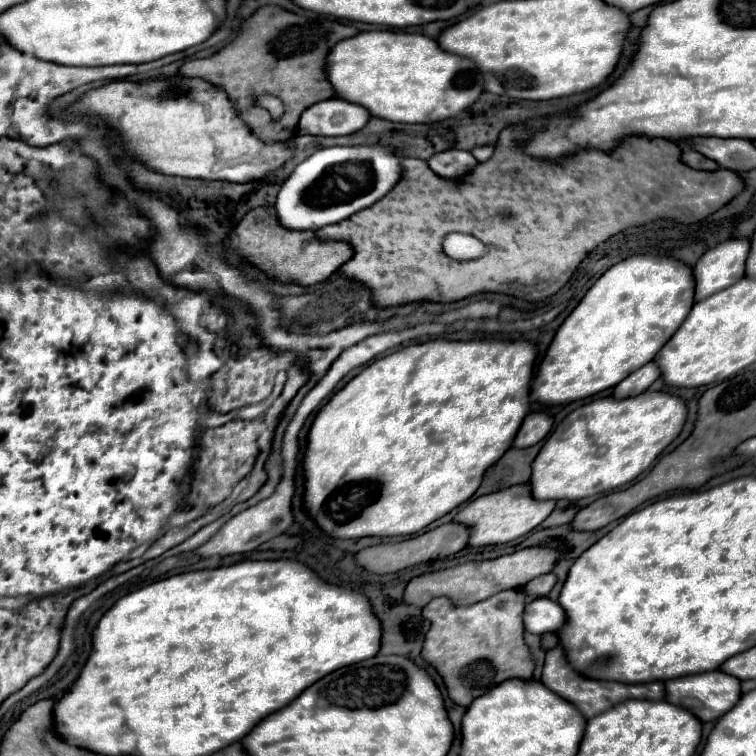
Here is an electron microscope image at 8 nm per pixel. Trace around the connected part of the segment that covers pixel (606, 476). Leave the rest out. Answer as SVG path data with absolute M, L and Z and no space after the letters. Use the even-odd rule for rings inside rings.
M642 393L616 401L614 397L594 399L566 415L544 441L532 461L532 499L582 499L618 489L652 467L660 453L682 431L686 405L668 393Z

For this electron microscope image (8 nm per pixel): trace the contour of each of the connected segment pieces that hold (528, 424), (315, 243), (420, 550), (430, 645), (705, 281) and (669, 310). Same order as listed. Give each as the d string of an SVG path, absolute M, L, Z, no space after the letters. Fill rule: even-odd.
M544 411L528 413L512 441L512 447L524 449L524 447L536 445L550 433L550 429L552 429L552 417L548 413L544 413Z
M258 207L248 211L244 219L234 227L232 235L226 241L226 247L242 255L246 261L250 261L276 281L304 287L328 279L340 265L344 265L352 257L352 249L348 243L318 241L312 231L288 231L278 223L274 207Z
M446 523L446 525L440 525L440 527L432 529L432 531L422 533L418 537L406 539L406 541L382 543L382 545L374 545L374 547L362 549L362 551L356 553L354 561L356 561L356 565L364 567L368 573L386 575L386 573L396 573L396 571L402 571L406 567L424 563L424 561L434 561L434 559L442 559L442 557L448 557L452 553L458 553L460 549L466 547L466 539L468 539L468 529L464 525Z
M508 589L468 607L452 607L448 599L436 597L422 609L424 619L430 621L422 645L422 659L440 673L448 697L456 705L468 707L476 697L488 693L502 681L532 679L534 661L522 637L522 613L532 599L536 597L524 595L520 589Z
M730 239L724 241L720 245L716 245L714 249L708 249L692 267L692 275L694 275L694 301L702 301L730 285L734 285L738 279L744 277L744 263L746 263L746 255L748 255L748 247L750 247L750 239Z
M634 255L616 263L558 327L532 379L530 401L556 407L618 385L654 359L686 319L692 305L688 265L660 255Z

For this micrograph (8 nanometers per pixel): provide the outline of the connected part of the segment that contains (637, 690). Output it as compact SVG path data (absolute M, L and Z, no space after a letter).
M556 647L552 651L546 653L546 663L544 663L544 671L542 671L542 679L540 679L550 691L554 691L556 695L560 695L562 699L570 701L582 715L586 721L590 721L592 717L608 711L608 707L614 707L618 703L622 703L624 699L646 699L646 701L660 701L664 697L664 683L662 681L654 681L654 683L638 683L638 685L624 685L624 683L608 683L608 681L588 681L582 675L578 675L576 671L572 671L572 667L566 663L564 651L562 647Z

